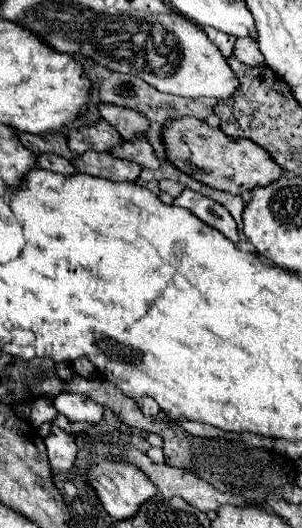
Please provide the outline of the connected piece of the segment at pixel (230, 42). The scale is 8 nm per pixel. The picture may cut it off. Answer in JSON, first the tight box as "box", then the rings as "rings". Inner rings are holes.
{"box":[202,28,236,58],"rings":[[[202,28],[202,30],[208,34],[208,38],[212,40],[212,44],[214,44],[226,58],[232,56],[232,48],[234,48],[234,42],[236,42],[234,36],[228,36],[228,34],[224,34],[224,32],[216,32],[216,28]]]}

